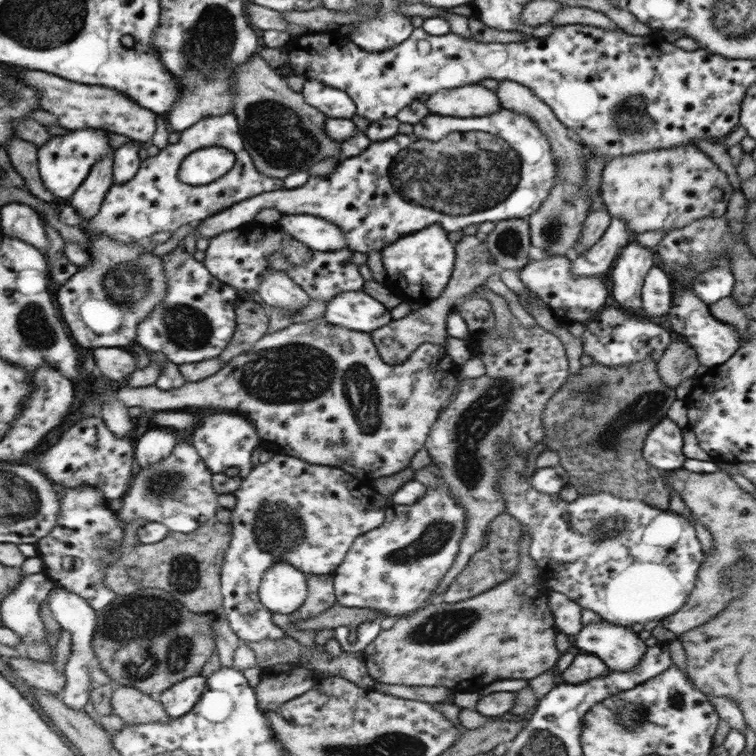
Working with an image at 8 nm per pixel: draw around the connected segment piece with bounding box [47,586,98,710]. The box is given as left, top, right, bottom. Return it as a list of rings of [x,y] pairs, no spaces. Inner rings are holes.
[[[54,587],[47,596],[50,610],[54,618],[60,623],[62,629],[71,632],[71,654],[65,664],[66,688],[63,689],[60,699],[70,708],[83,710],[89,701],[89,686],[95,686],[91,678],[92,673],[88,672],[88,665],[96,665],[95,652],[91,645],[91,638],[97,624],[98,612],[94,610],[81,596]]]

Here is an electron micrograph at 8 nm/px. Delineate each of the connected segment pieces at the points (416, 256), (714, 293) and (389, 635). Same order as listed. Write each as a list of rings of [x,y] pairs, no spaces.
[[[439,225],[426,228],[422,232],[403,235],[401,239],[381,250],[382,264],[388,276],[387,283],[406,302],[421,306],[437,299],[448,284],[455,267],[455,246],[448,239],[448,233]]]
[[[715,266],[697,276],[690,287],[700,300],[710,305],[731,294],[735,278],[728,267]]]
[[[522,527],[524,534],[519,551],[521,559],[517,571],[508,580],[468,600],[452,604],[441,601],[427,605],[402,617],[392,628],[380,631],[360,654],[360,659],[367,665],[370,677],[376,683],[459,689],[463,682],[468,681],[482,683],[484,686],[504,679],[529,682],[556,667],[561,657],[556,644],[558,630],[549,603],[538,602],[539,595],[546,593],[539,581],[542,570],[529,555],[530,536],[526,527]]]

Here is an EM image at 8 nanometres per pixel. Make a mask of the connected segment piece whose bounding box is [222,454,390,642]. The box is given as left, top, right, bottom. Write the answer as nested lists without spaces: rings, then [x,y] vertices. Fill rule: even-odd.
[[[275,454],[268,462],[254,467],[233,495],[236,497],[236,505],[231,510],[234,538],[230,540],[230,548],[223,560],[222,592],[225,593],[223,609],[241,642],[289,640],[286,633],[271,621],[271,610],[259,599],[258,589],[264,571],[274,563],[288,563],[306,575],[333,573],[345,559],[354,540],[385,521],[390,504],[389,496],[380,494],[370,479],[358,479],[340,468],[309,464],[281,454]]]

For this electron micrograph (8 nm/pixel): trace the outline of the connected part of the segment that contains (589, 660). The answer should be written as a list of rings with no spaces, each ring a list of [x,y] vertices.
[[[575,650],[575,659],[564,672],[558,672],[560,683],[581,684],[598,677],[606,677],[611,670],[596,655]]]

